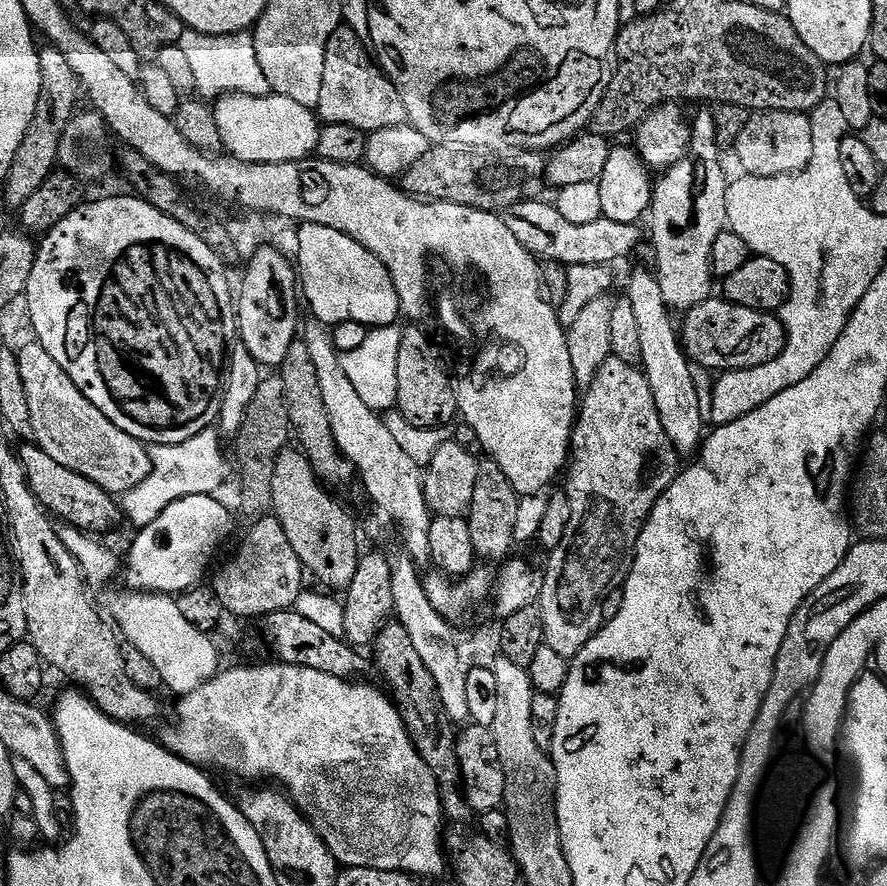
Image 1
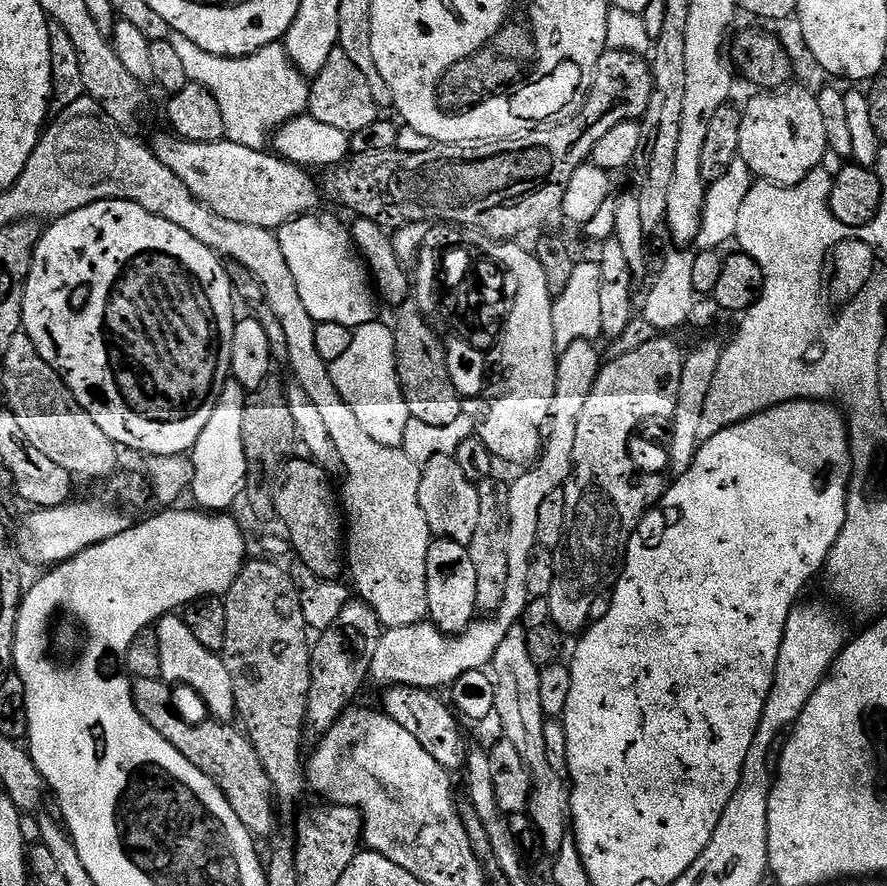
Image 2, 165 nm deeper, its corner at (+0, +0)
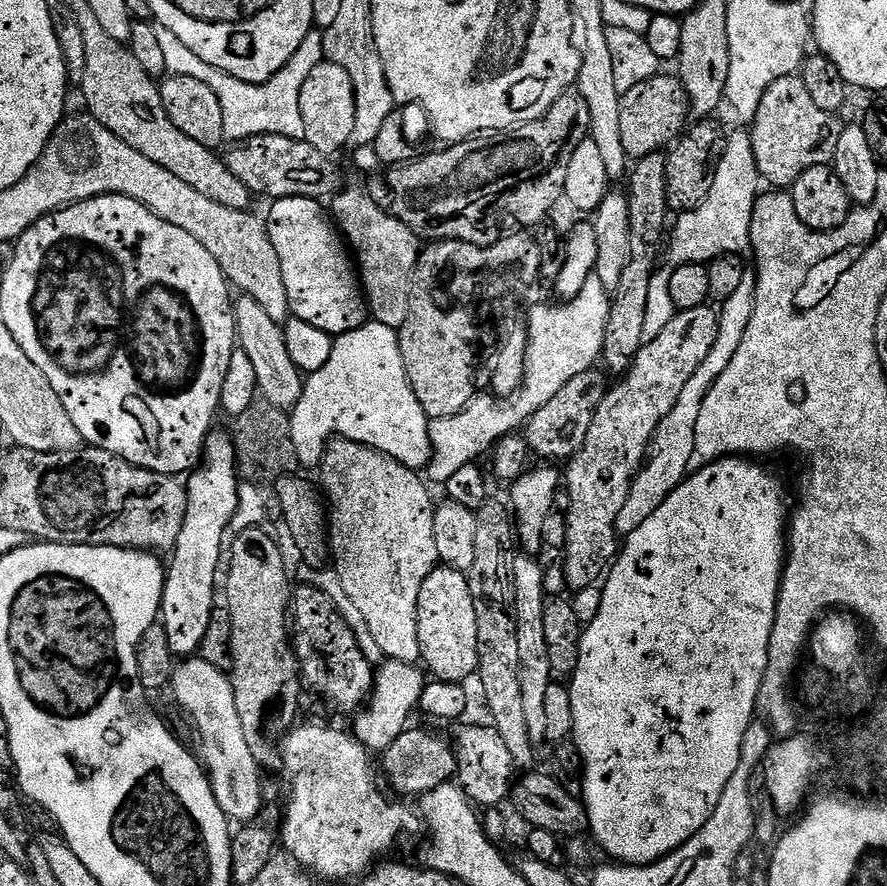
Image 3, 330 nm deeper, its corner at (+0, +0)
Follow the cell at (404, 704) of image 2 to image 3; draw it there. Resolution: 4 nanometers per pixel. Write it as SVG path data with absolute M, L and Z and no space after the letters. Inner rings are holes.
M468 724L454 739L457 758L458 783L464 789L473 805L484 810L492 810L514 792L514 781L518 776L516 759L510 754L502 734L491 726L483 728L480 724Z

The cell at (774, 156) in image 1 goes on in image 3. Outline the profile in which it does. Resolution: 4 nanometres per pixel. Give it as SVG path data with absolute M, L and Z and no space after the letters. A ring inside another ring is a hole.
M793 74L786 78L778 78L762 94L762 102L758 106L758 112L752 119L750 131L752 131L752 152L751 159L756 162L756 169L761 177L768 180L773 189L788 190L792 184L806 170L814 166L823 164L831 165L838 150L838 138L840 137L841 121L836 121L837 117L826 110L818 110L818 105L811 100L810 93L806 90L803 79L799 75Z

